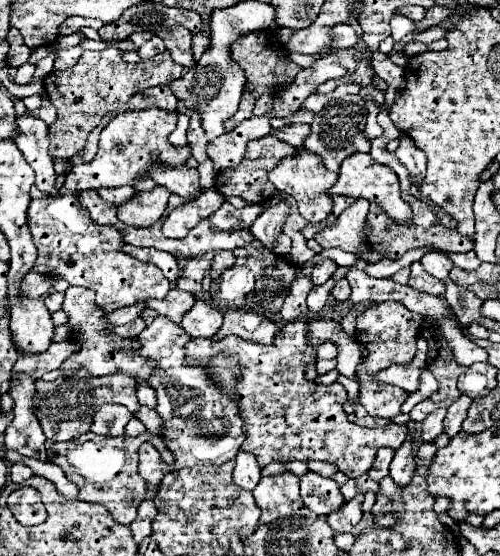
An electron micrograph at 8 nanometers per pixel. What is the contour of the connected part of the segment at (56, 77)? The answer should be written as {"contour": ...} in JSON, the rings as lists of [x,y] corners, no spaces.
{"contour":[[[107,47],[103,51],[83,51],[83,55],[73,67],[65,71],[53,71],[43,81],[47,97],[55,105],[59,115],[57,121],[49,127],[51,157],[71,159],[85,147],[87,135],[99,125],[99,121],[107,113],[125,105],[127,99],[135,93],[155,85],[169,85],[181,75],[183,69],[171,59],[171,53],[167,53],[167,49],[147,61],[139,61],[133,65],[125,63],[115,47]]]}

